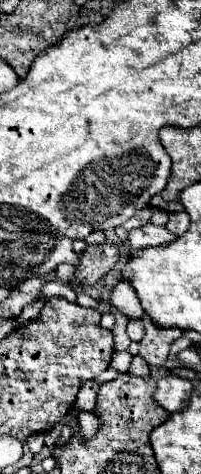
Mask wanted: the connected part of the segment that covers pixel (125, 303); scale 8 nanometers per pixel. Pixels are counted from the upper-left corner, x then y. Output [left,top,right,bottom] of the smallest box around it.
[109,282,143,320]

